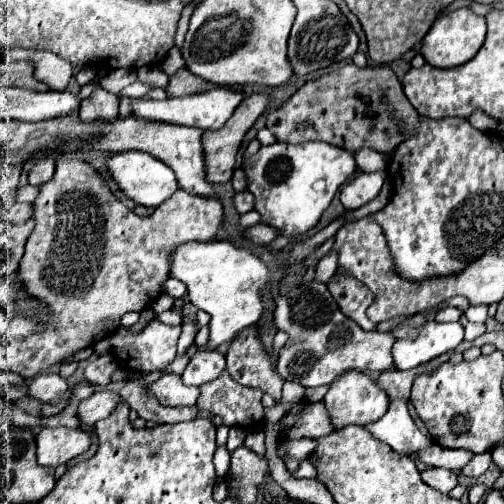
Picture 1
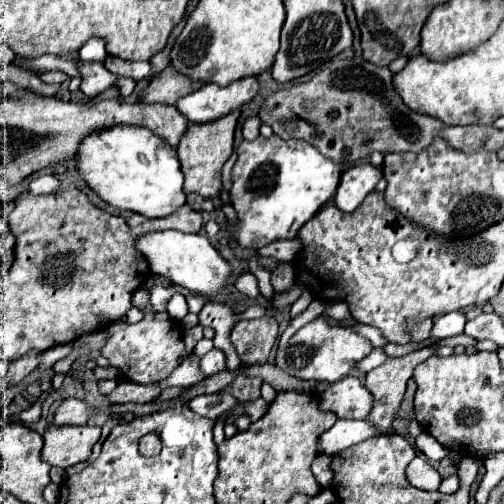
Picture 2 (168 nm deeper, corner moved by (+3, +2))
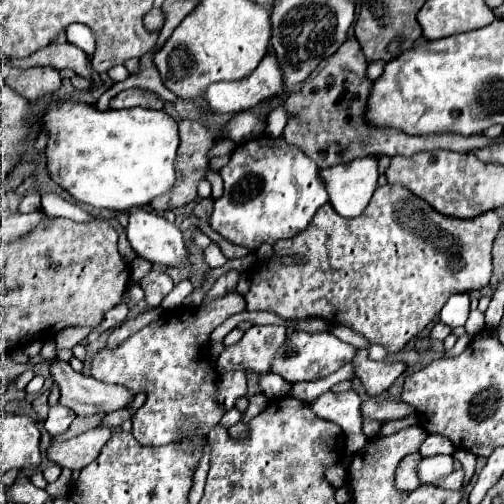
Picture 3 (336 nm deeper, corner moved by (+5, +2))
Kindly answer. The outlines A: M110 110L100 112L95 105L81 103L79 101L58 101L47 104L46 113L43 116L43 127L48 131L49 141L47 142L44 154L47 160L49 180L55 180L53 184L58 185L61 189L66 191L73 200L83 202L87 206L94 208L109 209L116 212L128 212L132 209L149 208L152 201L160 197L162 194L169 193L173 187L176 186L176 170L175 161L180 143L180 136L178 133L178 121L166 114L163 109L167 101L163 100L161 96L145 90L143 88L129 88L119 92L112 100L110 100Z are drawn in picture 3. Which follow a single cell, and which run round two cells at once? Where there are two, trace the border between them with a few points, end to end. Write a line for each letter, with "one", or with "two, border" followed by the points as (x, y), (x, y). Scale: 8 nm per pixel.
A: two, border (111, 109), (144, 107), (162, 111)

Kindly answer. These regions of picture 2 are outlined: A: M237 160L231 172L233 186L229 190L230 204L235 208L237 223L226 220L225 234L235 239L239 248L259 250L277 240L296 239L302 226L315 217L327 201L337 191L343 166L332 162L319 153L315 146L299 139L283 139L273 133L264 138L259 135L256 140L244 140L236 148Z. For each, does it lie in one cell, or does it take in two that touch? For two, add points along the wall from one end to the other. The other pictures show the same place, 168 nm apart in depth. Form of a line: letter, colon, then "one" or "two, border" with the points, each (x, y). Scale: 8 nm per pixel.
A: one

